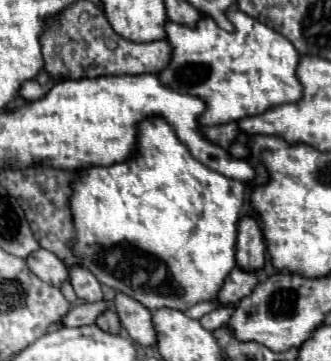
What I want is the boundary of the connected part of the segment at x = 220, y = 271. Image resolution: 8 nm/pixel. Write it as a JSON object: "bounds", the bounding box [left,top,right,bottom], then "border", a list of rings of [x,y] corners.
{"bounds":[71,118,245,312],"border":[[[147,118],[139,124],[139,132],[137,132],[137,152],[131,160],[127,162],[119,162],[113,166],[93,166],[81,172],[79,180],[73,184],[73,196],[71,196],[71,212],[73,212],[73,220],[75,220],[75,228],[77,228],[77,242],[75,242],[75,252],[83,258],[83,268],[93,272],[97,276],[97,280],[105,286],[111,286],[117,292],[125,292],[131,298],[139,300],[145,308],[149,308],[151,312],[159,310],[159,308],[177,308],[177,310],[189,310],[191,306],[195,306],[197,302],[203,300],[215,300],[227,274],[235,268],[237,260],[235,260],[235,242],[237,242],[237,224],[239,224],[239,214],[243,208],[243,198],[245,198],[245,186],[239,180],[229,180],[223,178],[221,174],[215,174],[215,170],[203,166],[199,160],[195,160],[191,156],[191,152],[187,150],[187,146],[183,146],[183,142],[179,142],[177,134],[171,130],[171,126],[161,120],[161,118]]]}

